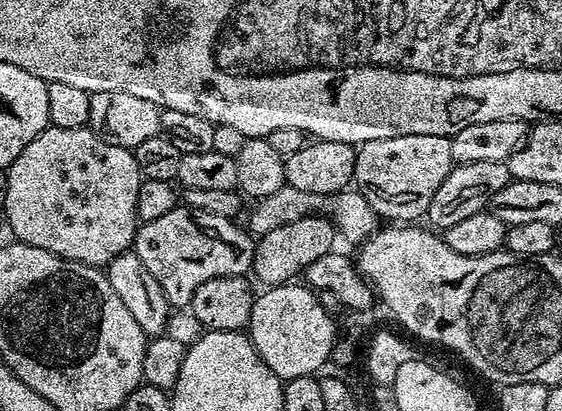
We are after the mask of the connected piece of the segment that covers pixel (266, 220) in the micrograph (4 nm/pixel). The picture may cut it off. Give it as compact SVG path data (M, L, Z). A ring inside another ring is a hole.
M288 184L278 187L278 191L270 195L259 198L256 205L248 213L248 225L246 229L253 238L265 237L274 227L286 227L286 223L294 223L294 219L303 217L318 217L323 214L336 228L337 234L348 241L363 243L371 233L375 233L378 228L378 218L374 207L366 203L366 199L355 187L344 189L341 193L331 193L323 197L314 195L314 191L298 191L298 187L290 187Z

